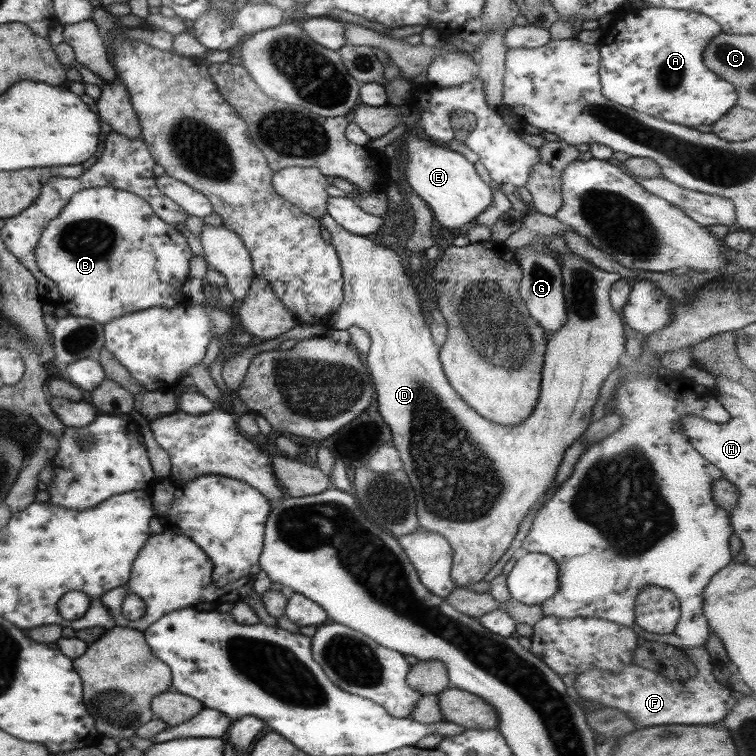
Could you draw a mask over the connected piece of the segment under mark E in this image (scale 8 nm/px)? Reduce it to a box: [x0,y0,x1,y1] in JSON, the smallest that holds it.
[405,134,493,228]

